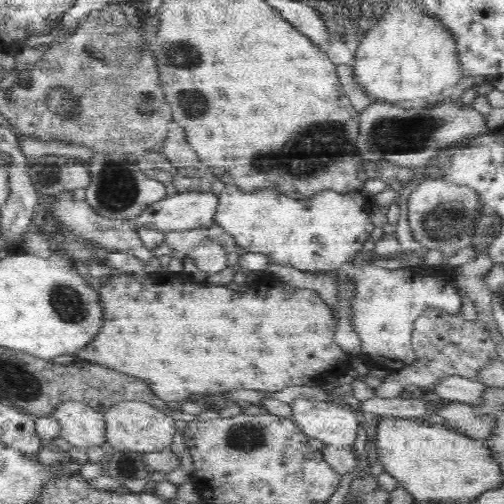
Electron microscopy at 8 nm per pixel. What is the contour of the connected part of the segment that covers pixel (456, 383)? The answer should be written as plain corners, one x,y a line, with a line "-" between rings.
448,376
433,387
443,400
457,400
462,404
480,406
486,385
478,380
468,380
463,376

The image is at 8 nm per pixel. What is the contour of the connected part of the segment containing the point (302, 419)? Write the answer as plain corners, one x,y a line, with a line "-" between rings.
298,399
291,402
291,419
308,437
325,445
353,448
360,425
358,413
341,402

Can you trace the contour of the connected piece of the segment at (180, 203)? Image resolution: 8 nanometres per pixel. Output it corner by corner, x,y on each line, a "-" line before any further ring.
182,192
147,206
135,219
135,228
156,228
169,233
176,230
207,228
214,222
218,197
208,192

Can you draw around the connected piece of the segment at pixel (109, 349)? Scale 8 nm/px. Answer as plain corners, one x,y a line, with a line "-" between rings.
160,273
141,277
131,277
128,274
119,274
109,277
99,290
100,302
103,304
104,320
99,328
99,333
88,343
86,347
79,350
76,354
80,360
87,360
92,364
101,364
107,366
116,372
122,374
130,374
136,376
140,380
146,380
154,394
160,397
164,402
174,402
178,400
188,400
188,392
196,392
196,394
204,394
204,392
212,392
212,394
220,394
220,392
228,392
228,390
259,390
260,392
280,392
288,386
311,386
320,385
325,376
334,368
340,366
348,360
348,353
344,351
335,341
334,332
336,332
337,321
332,313
332,308
322,300
320,295
312,289
296,288
286,282
280,282
276,286
271,286
264,295
257,295
254,290
244,294
232,292
226,285
211,285
207,282
198,283
193,279
186,278
184,275
176,273

